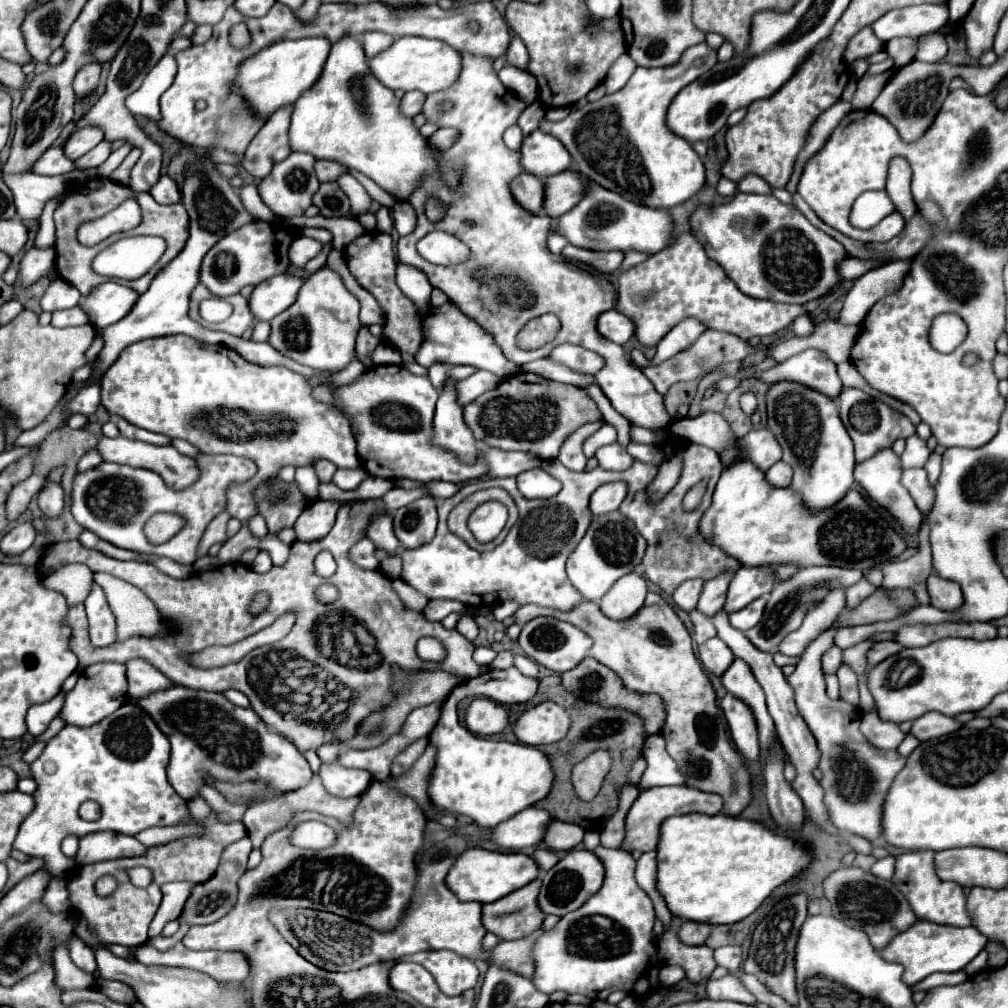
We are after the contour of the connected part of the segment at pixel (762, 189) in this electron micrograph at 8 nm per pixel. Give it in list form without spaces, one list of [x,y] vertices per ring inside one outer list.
[[[746,174],[738,182],[738,192],[752,192],[752,194],[770,194],[770,186],[756,174]]]

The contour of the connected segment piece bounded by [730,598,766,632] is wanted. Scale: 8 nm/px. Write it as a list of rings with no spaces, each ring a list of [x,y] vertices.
[[[758,598],[752,604],[748,604],[748,608],[742,608],[740,612],[734,612],[730,616],[730,624],[734,628],[738,628],[740,632],[746,632],[760,622],[760,616],[764,614],[764,608],[766,608],[766,598]]]

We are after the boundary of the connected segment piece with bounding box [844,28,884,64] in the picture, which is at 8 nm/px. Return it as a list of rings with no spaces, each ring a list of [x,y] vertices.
[[[862,28],[858,34],[854,34],[850,38],[850,42],[848,42],[846,50],[844,50],[844,60],[848,64],[852,64],[858,58],[866,58],[866,56],[882,50],[882,46],[884,44],[874,36],[872,28]]]

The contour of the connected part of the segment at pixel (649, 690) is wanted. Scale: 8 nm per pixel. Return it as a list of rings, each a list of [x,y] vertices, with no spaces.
[[[648,594],[646,604],[630,620],[608,620],[596,602],[580,602],[572,612],[556,612],[550,608],[536,608],[534,604],[522,606],[514,612],[518,624],[526,624],[538,616],[554,616],[564,622],[576,624],[592,638],[590,656],[600,664],[612,668],[624,688],[640,694],[662,696],[666,708],[666,724],[662,728],[666,750],[676,760],[686,776],[698,776],[698,788],[716,792],[728,784],[728,808],[720,812],[738,816],[750,802],[750,776],[746,774],[744,760],[726,738],[726,726],[716,708],[716,692],[694,656],[692,638],[684,628],[678,614],[664,602],[660,594]]]

